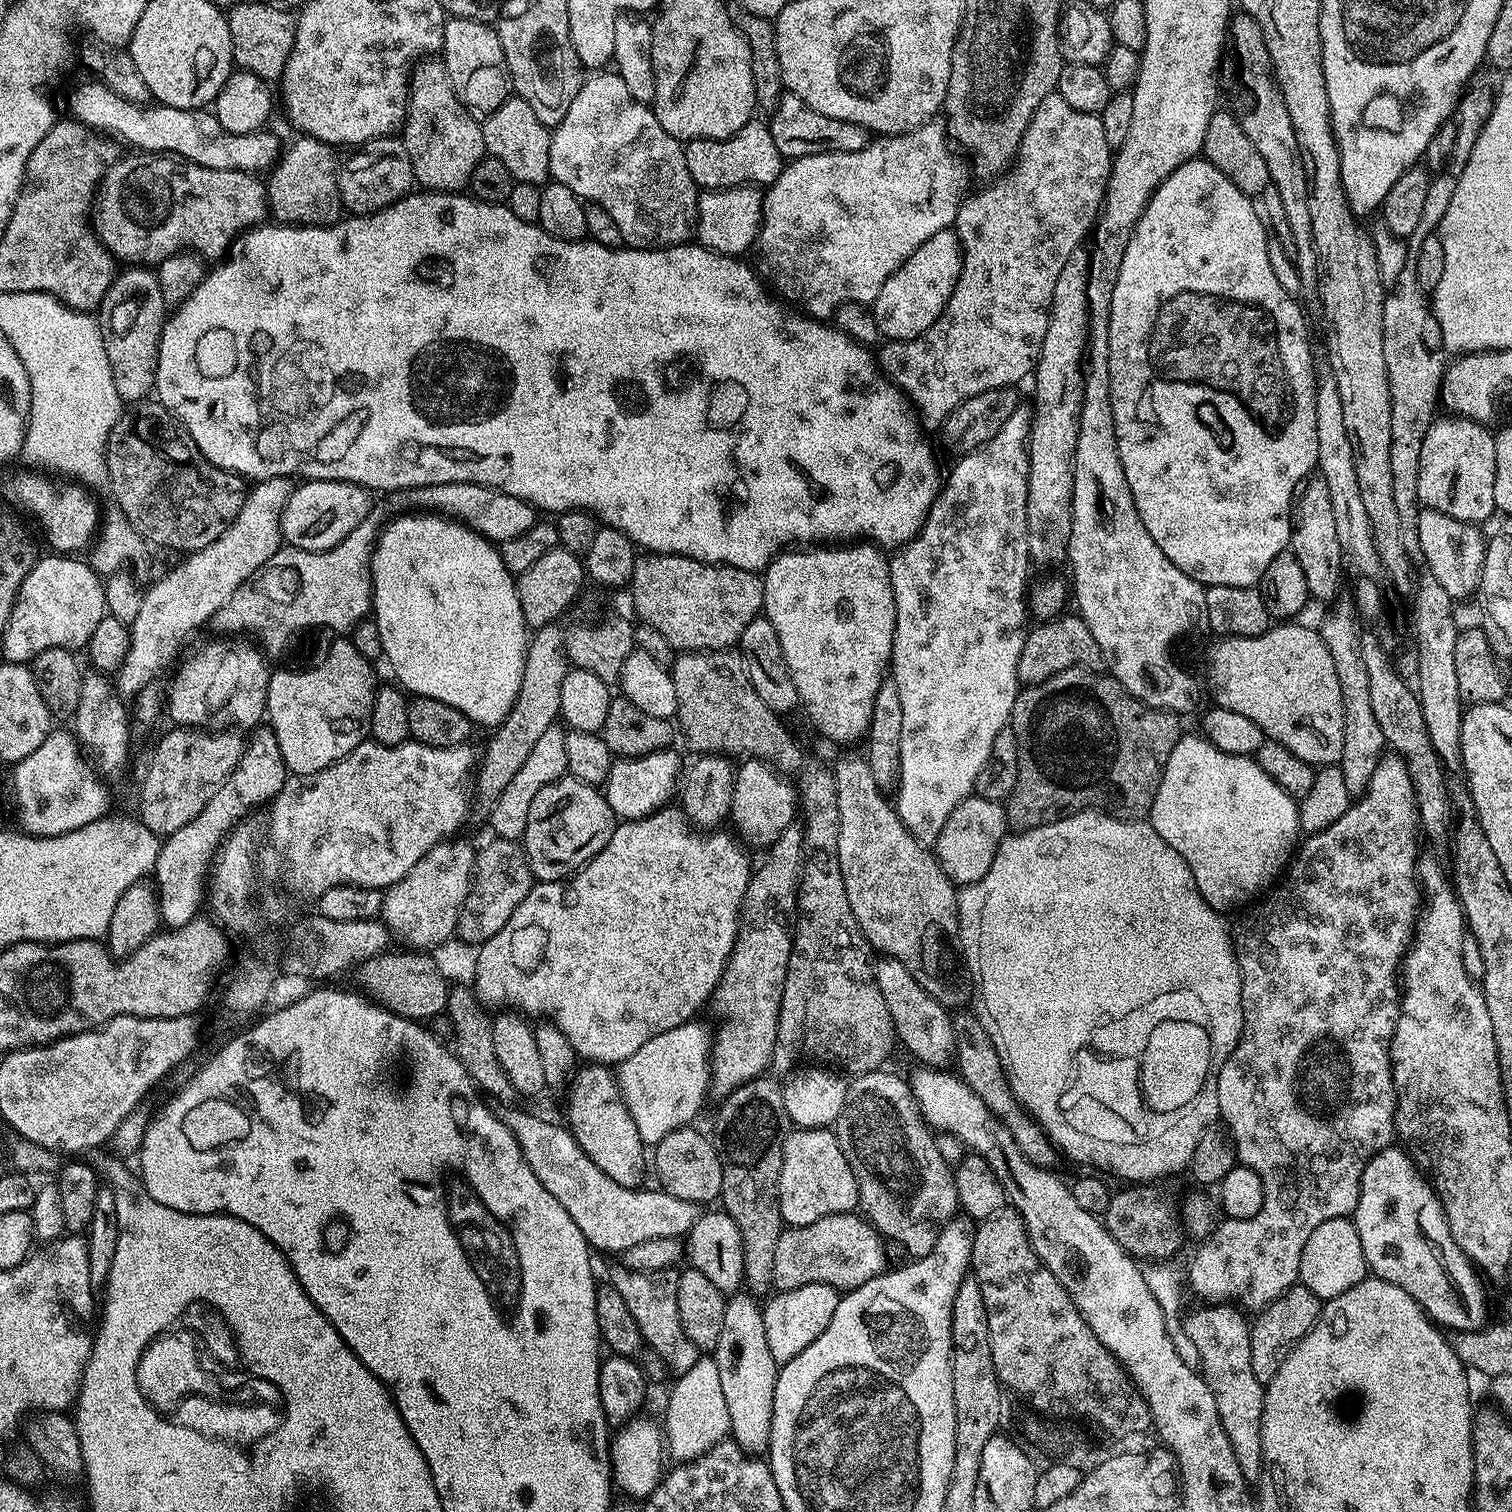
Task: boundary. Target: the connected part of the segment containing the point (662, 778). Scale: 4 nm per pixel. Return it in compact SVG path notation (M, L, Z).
M663 748L660 752L645 756L613 759L612 769L602 785L602 791L612 812L621 821L641 820L651 812L659 812L671 801L668 799L671 798L672 791L674 791L673 796L677 791L681 776L682 764L680 768L679 754L672 748Z

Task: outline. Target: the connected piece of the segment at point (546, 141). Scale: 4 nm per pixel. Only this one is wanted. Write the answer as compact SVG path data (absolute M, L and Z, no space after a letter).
M509 95L498 110L487 113L483 117L485 153L498 162L503 162L506 170L510 170L513 181L517 184L534 184L543 186L549 183L552 171L550 170L550 142L552 132L549 125L538 122L538 114L518 95Z

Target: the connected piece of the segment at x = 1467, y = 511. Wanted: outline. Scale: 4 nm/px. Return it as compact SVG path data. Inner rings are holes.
M1459 414L1445 415L1445 420L1441 418L1433 419L1432 425L1426 430L1424 441L1422 442L1422 462L1418 462L1418 498L1421 505L1426 508L1433 508L1442 514L1450 514L1450 518L1458 518L1465 522L1471 520L1484 520L1488 515L1496 512L1496 503L1494 502L1494 478L1496 477L1496 437L1490 431L1487 432L1483 423L1469 420L1468 417Z

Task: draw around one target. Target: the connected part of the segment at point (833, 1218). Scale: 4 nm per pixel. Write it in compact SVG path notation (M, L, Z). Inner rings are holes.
M852 1210L834 1212L806 1225L785 1227L774 1249L772 1283L782 1292L807 1284L828 1284L841 1294L853 1292L889 1267L884 1243L885 1237Z

